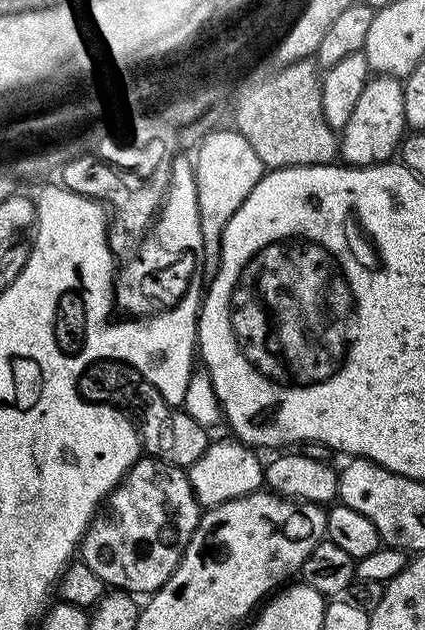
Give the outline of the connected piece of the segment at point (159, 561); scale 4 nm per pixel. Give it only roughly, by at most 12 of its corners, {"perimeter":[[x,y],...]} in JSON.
{"perimeter":[[140,456],[96,512],[81,561],[155,593],[201,506],[186,472]]}

